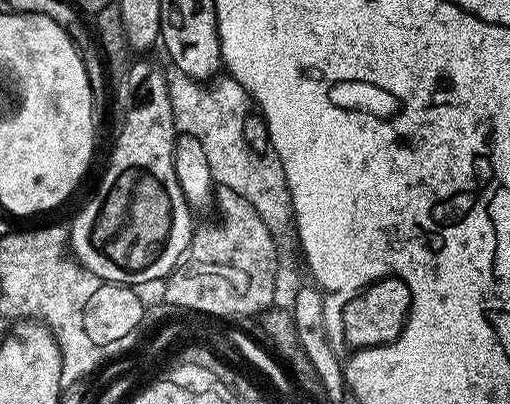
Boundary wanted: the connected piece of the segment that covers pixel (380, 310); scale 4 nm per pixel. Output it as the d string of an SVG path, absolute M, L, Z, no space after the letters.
M383 275L369 286L355 286L338 290L335 286L321 284L324 297L324 330L335 347L345 342L351 349L366 349L394 342L402 334L405 318L411 306L411 290L402 278Z

